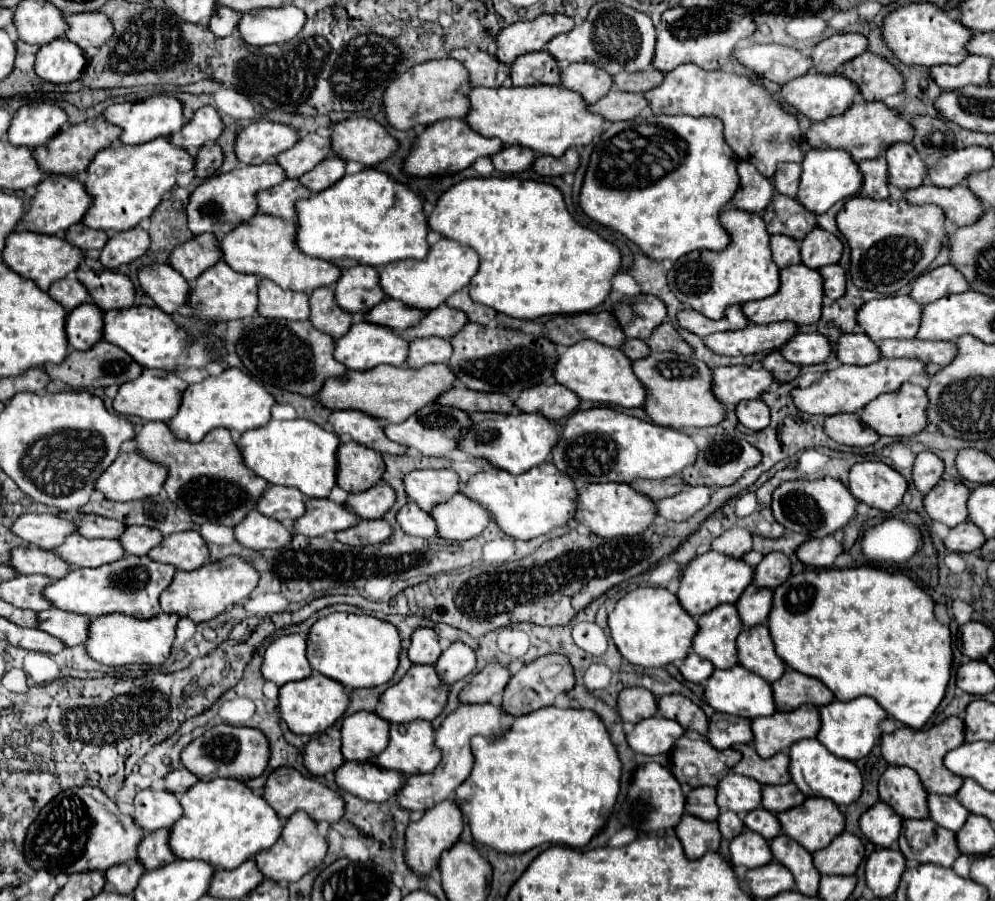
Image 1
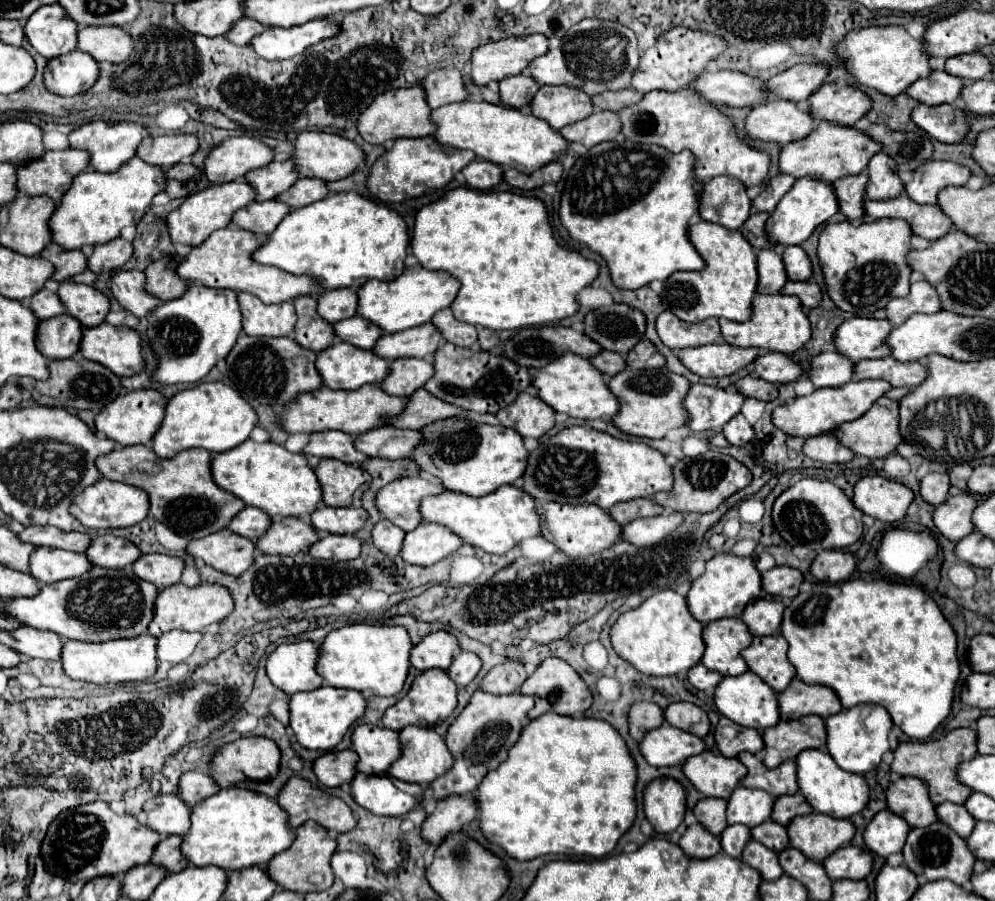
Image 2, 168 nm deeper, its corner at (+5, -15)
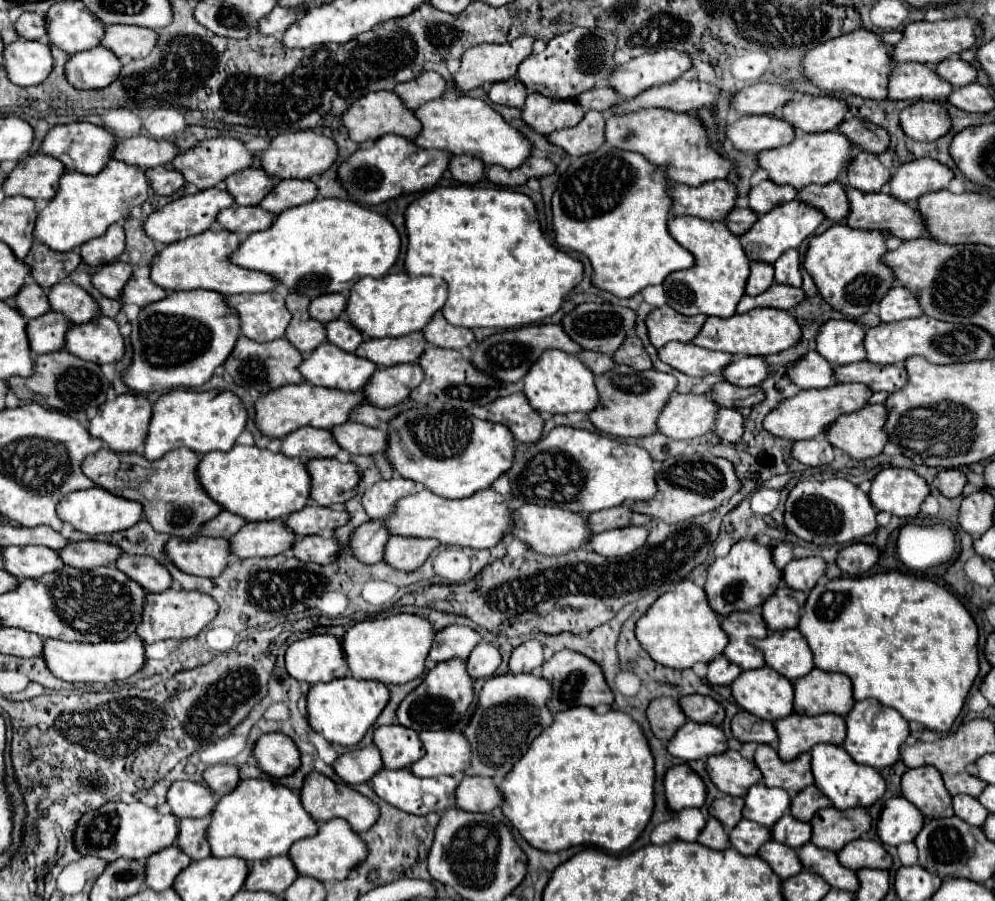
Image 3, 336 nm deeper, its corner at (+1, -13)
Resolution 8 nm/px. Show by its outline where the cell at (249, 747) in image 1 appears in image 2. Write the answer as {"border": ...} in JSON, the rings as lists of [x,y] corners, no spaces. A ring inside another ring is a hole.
{"border":[[[249,736],[249,738],[239,738],[231,744],[225,744],[211,760],[211,778],[217,780],[217,784],[221,788],[233,786],[239,780],[269,780],[273,776],[277,776],[277,768],[279,768],[279,760],[281,760],[281,750],[277,748],[277,744],[269,738],[261,738],[261,736]]]}

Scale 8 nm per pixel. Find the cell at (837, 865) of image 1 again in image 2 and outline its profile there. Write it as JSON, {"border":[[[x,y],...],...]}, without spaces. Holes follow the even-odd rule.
{"border":[[[847,844],[835,850],[831,856],[827,856],[823,860],[823,866],[831,880],[841,880],[841,878],[863,880],[873,868],[873,854],[859,846]]]}

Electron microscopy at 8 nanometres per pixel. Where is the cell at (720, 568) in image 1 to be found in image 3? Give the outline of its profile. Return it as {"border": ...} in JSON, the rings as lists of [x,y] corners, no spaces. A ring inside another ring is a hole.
{"border":[[[739,540],[731,546],[729,554],[723,558],[717,558],[709,570],[705,580],[705,594],[709,600],[709,606],[719,616],[729,616],[731,612],[739,610],[753,610],[769,598],[781,582],[781,570],[775,568],[771,560],[771,548],[759,546],[753,540]]]}

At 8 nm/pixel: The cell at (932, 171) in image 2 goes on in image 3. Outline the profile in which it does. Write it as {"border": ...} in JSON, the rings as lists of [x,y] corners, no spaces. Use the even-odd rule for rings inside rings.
{"border":[[[919,158],[897,168],[889,180],[889,192],[897,200],[915,204],[923,194],[949,186],[955,178],[953,170],[933,158]]]}

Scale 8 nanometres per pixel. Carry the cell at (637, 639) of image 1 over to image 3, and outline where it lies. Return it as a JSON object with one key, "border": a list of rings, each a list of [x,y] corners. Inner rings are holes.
{"border":[[[689,580],[679,582],[673,592],[665,592],[651,604],[637,620],[635,638],[655,662],[673,670],[691,668],[695,662],[711,662],[727,646],[727,634],[719,626],[719,616],[709,608],[705,590]]]}

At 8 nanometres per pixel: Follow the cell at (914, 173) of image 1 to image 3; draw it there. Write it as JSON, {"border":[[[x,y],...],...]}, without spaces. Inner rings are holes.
{"border":[[[867,150],[857,152],[847,170],[849,184],[861,192],[881,192],[889,178],[891,172],[879,162],[879,156]]]}

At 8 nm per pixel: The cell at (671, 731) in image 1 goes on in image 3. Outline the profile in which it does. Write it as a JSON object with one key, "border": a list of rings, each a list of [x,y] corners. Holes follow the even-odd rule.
{"border":[[[685,722],[667,742],[667,752],[685,762],[721,754],[727,750],[727,738],[719,726]]]}

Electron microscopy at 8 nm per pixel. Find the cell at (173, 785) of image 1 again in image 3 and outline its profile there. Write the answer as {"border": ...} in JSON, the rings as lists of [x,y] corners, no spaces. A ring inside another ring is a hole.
{"border":[[[219,764],[219,766],[209,766],[205,772],[203,772],[203,780],[205,780],[205,786],[209,790],[213,790],[213,794],[217,798],[221,798],[223,794],[229,794],[237,782],[239,782],[239,772],[235,766],[229,766],[229,764]]]}

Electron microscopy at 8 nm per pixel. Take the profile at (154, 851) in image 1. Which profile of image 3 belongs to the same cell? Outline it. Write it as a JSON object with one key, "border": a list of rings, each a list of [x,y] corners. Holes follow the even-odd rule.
{"border":[[[185,818],[179,824],[177,846],[181,848],[181,852],[185,850],[185,854],[191,860],[203,860],[209,856],[209,844],[205,842],[205,826],[207,824],[209,824],[209,818],[201,818],[201,820]]]}

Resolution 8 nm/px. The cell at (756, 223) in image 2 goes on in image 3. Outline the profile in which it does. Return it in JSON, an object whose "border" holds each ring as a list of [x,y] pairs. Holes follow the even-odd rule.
{"border":[[[735,208],[727,218],[729,230],[739,236],[743,236],[747,230],[751,230],[755,222],[757,222],[757,214],[751,208]]]}

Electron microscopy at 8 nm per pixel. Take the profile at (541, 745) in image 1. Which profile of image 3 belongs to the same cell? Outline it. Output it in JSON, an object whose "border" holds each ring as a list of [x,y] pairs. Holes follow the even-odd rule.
{"border":[[[577,706],[573,710],[565,710],[565,712],[557,712],[553,716],[553,724],[549,728],[543,730],[543,734],[539,734],[539,738],[535,738],[533,746],[529,746],[529,750],[515,762],[515,766],[511,768],[511,772],[503,778],[503,782],[499,784],[499,792],[503,796],[503,804],[501,810],[505,814],[505,818],[511,822],[513,828],[519,830],[519,834],[527,840],[529,846],[543,850],[543,852],[559,852],[577,844],[593,844],[601,850],[607,852],[621,852],[625,850],[629,844],[633,844],[637,840],[637,836],[645,830],[651,812],[653,812],[653,782],[655,782],[655,770],[653,770],[653,756],[649,750],[649,744],[641,732],[641,728],[637,726],[637,722],[633,722],[627,714],[617,712],[617,710],[607,710],[605,714],[597,714],[595,710],[589,710],[587,706]]]}

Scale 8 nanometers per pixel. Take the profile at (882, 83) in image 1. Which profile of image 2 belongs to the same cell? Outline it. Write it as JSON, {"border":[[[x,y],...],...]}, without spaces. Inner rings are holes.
{"border":[[[823,84],[819,88],[819,92],[813,92],[813,96],[809,96],[809,112],[815,120],[823,120],[823,122],[833,122],[839,126],[853,126],[859,118],[863,118],[867,114],[867,110],[871,108],[871,100],[857,90],[855,86],[843,86],[839,90],[839,86],[835,84]]]}

